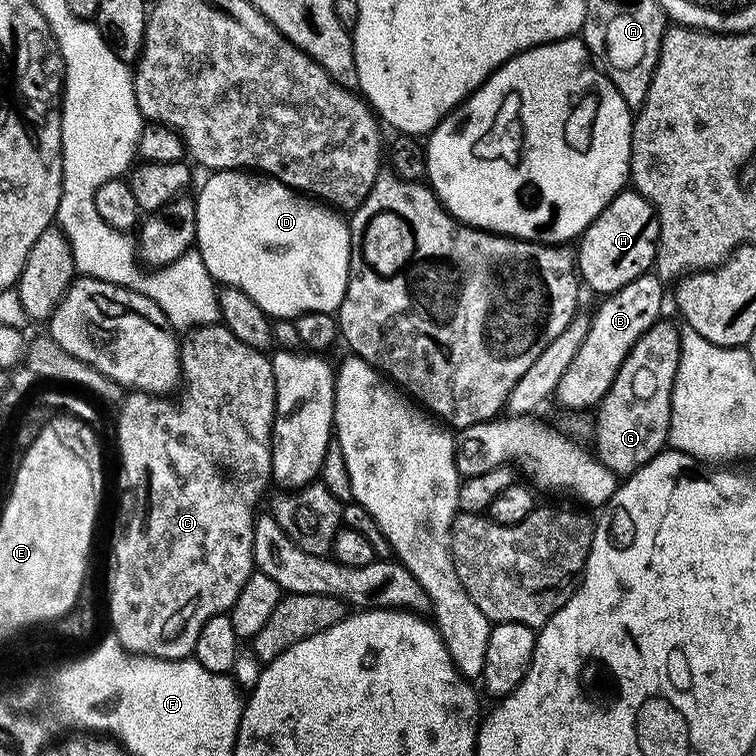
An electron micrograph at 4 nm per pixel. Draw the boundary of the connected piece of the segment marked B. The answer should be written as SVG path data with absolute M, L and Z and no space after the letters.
M645 274L634 278L626 286L616 292L605 295L604 300L596 308L596 313L591 313L586 342L578 346L578 354L566 366L566 374L562 374L562 382L558 382L554 393L557 400L564 408L573 408L573 413L580 414L589 408L595 409L600 399L610 390L622 362L626 362L626 354L646 330L650 330L661 319L660 311L664 308L664 288L659 276Z

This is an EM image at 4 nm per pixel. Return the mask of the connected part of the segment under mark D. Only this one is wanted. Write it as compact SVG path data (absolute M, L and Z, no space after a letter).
M216 170L209 176L212 177L194 196L195 247L213 281L250 294L264 313L276 320L292 320L307 312L335 313L348 285L348 263L352 257L349 221L345 217L343 220L340 217L343 215L329 205L286 186L273 176L252 170Z

